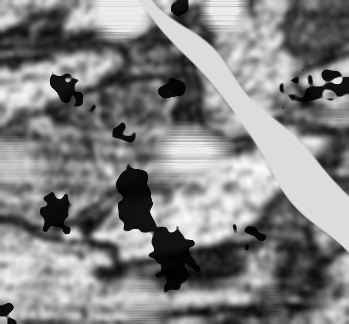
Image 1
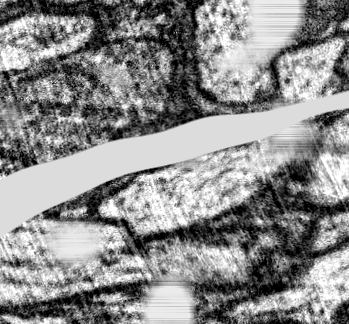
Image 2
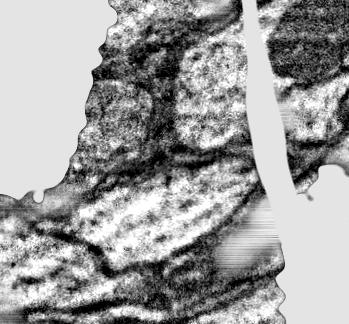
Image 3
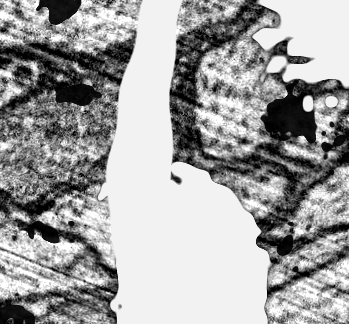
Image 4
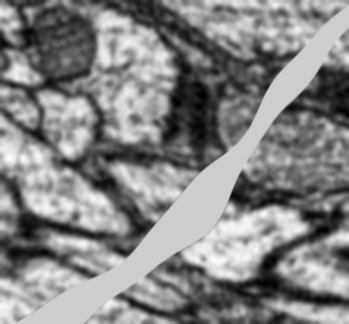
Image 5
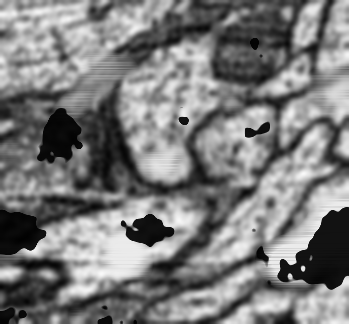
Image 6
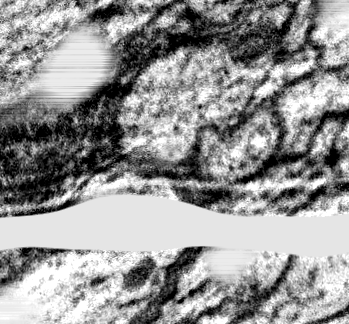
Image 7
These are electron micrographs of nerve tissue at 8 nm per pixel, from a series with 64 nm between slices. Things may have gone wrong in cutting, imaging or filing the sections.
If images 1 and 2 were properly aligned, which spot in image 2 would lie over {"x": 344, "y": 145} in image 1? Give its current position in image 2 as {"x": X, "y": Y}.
{"x": 324, "y": 150}

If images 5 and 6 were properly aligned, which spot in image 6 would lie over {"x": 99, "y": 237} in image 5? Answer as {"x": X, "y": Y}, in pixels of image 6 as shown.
{"x": 244, "y": 256}

